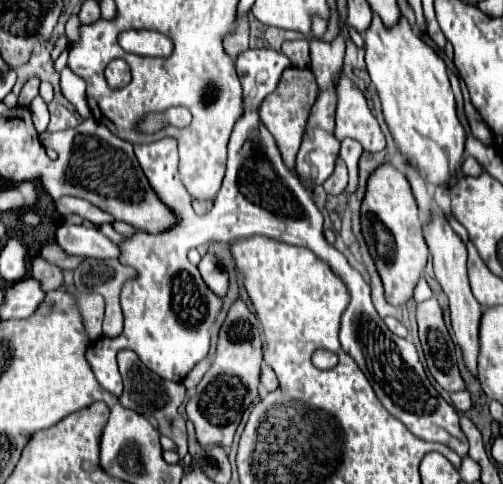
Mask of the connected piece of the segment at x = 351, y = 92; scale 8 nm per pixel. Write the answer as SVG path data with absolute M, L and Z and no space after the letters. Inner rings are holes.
M340 77L338 83L338 107L336 107L336 137L352 137L362 143L366 151L382 151L386 147L378 121L372 117L364 95L348 79Z

